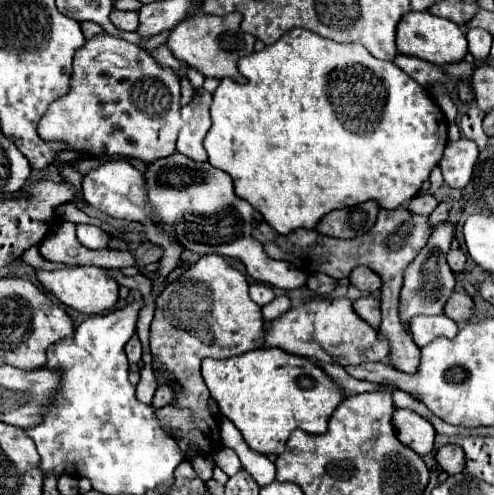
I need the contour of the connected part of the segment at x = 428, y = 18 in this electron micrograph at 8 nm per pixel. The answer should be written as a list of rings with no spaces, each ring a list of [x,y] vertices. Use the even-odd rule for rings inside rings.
[[[412,11],[406,13],[396,29],[396,43],[398,43],[398,51],[402,55],[410,55],[410,57],[418,57],[424,59],[428,63],[434,65],[448,65],[448,63],[460,63],[466,53],[468,53],[468,43],[466,43],[466,35],[462,31],[462,27],[454,25],[448,19],[436,17],[428,11]]]

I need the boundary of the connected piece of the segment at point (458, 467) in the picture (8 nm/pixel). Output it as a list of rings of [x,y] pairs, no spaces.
[[[446,443],[436,451],[436,461],[448,475],[462,473],[462,469],[464,469],[464,451],[462,451],[460,445]]]

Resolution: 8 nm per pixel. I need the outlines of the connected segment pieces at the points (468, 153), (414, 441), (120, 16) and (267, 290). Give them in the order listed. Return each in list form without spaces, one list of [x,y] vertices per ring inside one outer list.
[[[458,139],[456,143],[448,143],[440,161],[444,183],[452,189],[464,189],[472,179],[476,161],[478,147],[474,141]]]
[[[396,409],[392,421],[396,427],[396,435],[404,445],[408,445],[418,455],[426,455],[432,451],[436,431],[426,419],[408,409]]]
[[[114,9],[110,15],[110,21],[120,31],[136,31],[138,29],[138,13],[136,11],[118,11]]]
[[[254,283],[254,285],[250,285],[250,297],[252,297],[252,301],[256,301],[262,307],[274,299],[274,291],[270,285]]]

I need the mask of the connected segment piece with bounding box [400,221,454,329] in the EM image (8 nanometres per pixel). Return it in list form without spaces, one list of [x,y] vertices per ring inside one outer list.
[[[450,221],[440,223],[438,227],[434,227],[426,247],[412,261],[412,267],[406,269],[404,287],[400,293],[400,317],[406,329],[408,329],[408,319],[412,315],[440,315],[444,303],[454,291],[454,273],[446,263],[446,253],[450,249],[452,239],[454,239],[454,225]]]

